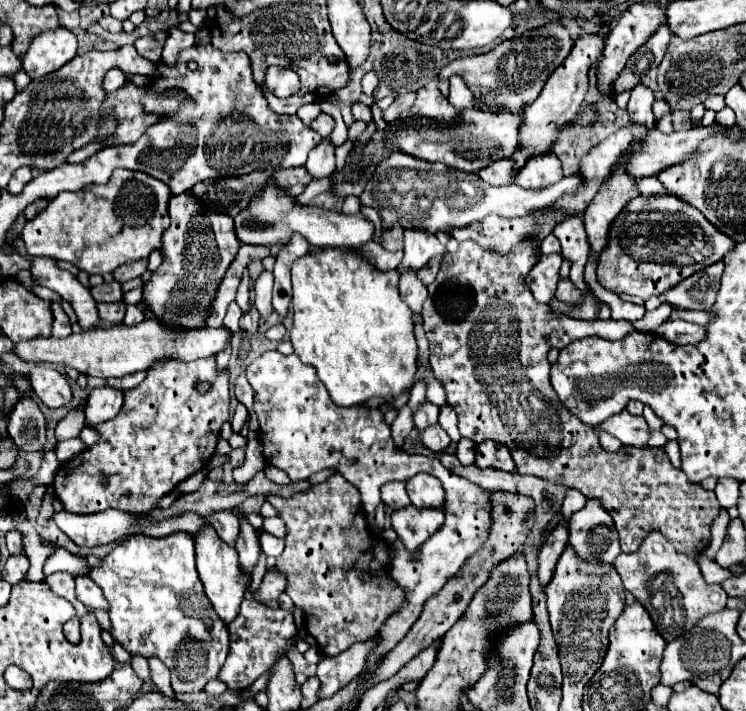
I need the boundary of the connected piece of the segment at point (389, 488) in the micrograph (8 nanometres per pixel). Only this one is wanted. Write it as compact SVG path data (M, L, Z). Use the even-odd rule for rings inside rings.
M391 481L391 483L385 483L385 485L381 487L381 501L383 501L385 505L389 505L393 511L411 505L403 481Z

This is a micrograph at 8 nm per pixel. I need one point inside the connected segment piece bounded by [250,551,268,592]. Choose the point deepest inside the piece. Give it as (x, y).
(260, 569)

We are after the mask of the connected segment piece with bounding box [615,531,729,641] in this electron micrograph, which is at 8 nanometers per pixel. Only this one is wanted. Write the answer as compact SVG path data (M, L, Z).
M657 531L649 533L649 537L641 545L641 551L631 555L621 553L615 559L615 569L619 571L625 589L647 609L655 623L655 629L665 641L681 637L685 631L693 629L697 621L707 613L725 609L725 603L729 599L721 585L705 583L693 557L677 553L675 547L669 545L669 541Z

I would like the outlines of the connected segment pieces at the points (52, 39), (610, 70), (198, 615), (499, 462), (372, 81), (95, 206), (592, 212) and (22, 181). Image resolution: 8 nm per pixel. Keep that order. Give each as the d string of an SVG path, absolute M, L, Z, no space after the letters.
M65 27L37 35L23 55L23 69L31 79L53 73L77 55L77 37Z
M641 1L641 3L631 3L617 21L611 23L611 31L605 37L605 51L599 63L599 87L605 95L611 93L611 85L613 81L619 77L619 73L625 67L625 61L643 45L649 41L649 37L661 27L665 25L665 5L657 3L657 1Z
M185 531L171 533L167 537L131 535L89 573L89 577L103 589L103 595L109 601L113 639L121 643L131 655L141 655L145 659L157 657L163 661L171 671L171 687L175 693L199 693L207 681L219 675L229 651L227 623L221 621L203 591L203 583L195 569L193 545L193 537Z
M485 441L485 443L477 445L475 463L479 467L497 467L497 469L503 469L503 471L515 469L509 447L503 447L501 443L493 443L493 441Z
M371 71L368 72L362 79L362 88L363 93L368 96L373 96L374 90L377 87L379 82L378 76L375 72Z
M117 169L105 185L91 183L81 191L75 191L75 193L63 191L61 195L51 199L49 205L37 217L25 223L21 237L31 255L49 255L49 257L55 257L57 261L69 261L81 271L87 271L89 275L93 273L105 275L115 271L123 263L149 257L153 249L161 247L163 231L169 225L169 209L167 209L169 199L171 199L171 191L165 183L141 171Z
M621 167L609 183L601 187L601 191L595 195L593 203L589 203L583 221L589 237L589 245L595 251L595 255L601 253L601 247L605 247L609 223L619 215L619 211L637 197L637 191L633 191L633 177L625 173Z
M21 167L21 169L17 169L17 171L13 173L7 191L9 191L9 193L21 193L23 187L25 187L31 179L33 179L33 177L31 177L31 169L29 169L29 167Z

